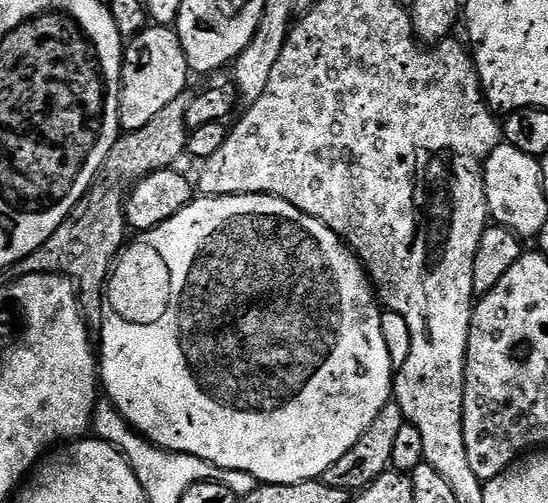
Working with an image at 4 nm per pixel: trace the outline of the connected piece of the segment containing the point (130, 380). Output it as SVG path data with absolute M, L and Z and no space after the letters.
M233 194L219 198L198 196L195 197L194 201L189 202L183 210L176 212L176 216L172 216L167 222L161 222L156 228L139 233L135 238L138 239L134 243L131 241L119 253L104 286L106 307L102 310L100 386L110 405L118 410L118 414L126 421L131 430L137 430L142 437L147 438L156 446L161 446L163 450L172 450L176 454L191 454L208 464L219 466L221 470L248 472L258 483L267 486L300 484L301 482L313 482L321 479L322 474L328 472L328 468L332 468L332 464L336 464L336 460L340 460L340 456L344 456L344 452L348 452L348 448L352 448L356 444L356 440L360 440L360 436L364 436L364 432L372 424L372 420L376 420L376 416L380 416L380 408L384 408L384 404L391 401L394 388L396 366L395 363L390 363L390 346L386 343L386 330L382 327L383 311L380 309L376 291L367 275L366 268L358 260L358 255L341 238L336 236L336 232L329 230L320 220L300 212L300 208L296 208L285 202L283 198L277 198L271 194Z

